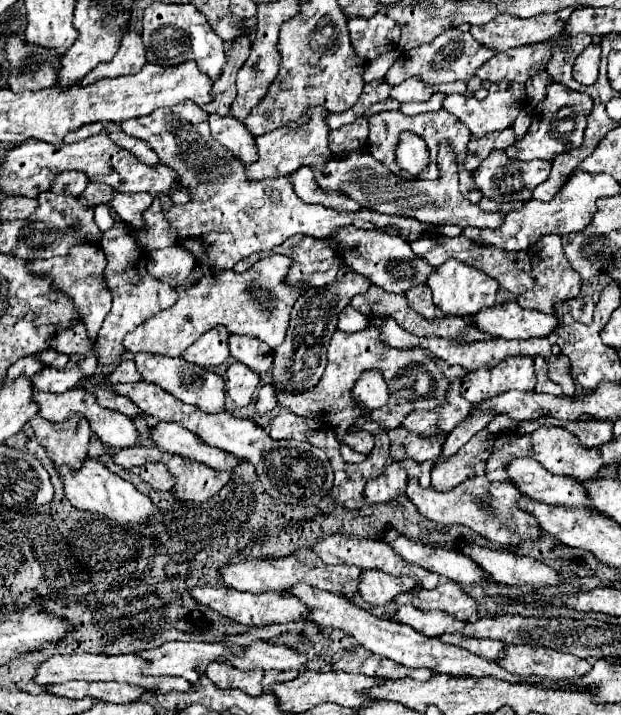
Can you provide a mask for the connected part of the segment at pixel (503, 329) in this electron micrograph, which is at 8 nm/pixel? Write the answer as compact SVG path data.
M501 303L473 315L475 325L489 335L503 339L533 339L555 333L559 321L555 315L523 309L517 303Z

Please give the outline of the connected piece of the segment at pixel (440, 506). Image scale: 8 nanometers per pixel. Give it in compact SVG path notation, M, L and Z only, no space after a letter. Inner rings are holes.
M475 477L467 479L449 493L437 493L431 487L423 489L419 487L419 483L415 483L415 479L409 479L407 497L429 521L439 525L467 525L483 539L501 547L515 549L523 541L539 541L543 537L539 521L519 507L519 501L525 499L525 495L513 483L491 483L485 477Z

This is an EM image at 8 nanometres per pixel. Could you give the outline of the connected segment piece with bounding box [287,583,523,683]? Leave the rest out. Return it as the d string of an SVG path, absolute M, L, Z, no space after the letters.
M305 583L295 585L293 589L287 591L289 595L299 597L307 607L309 607L309 621L315 621L317 625L323 627L333 627L333 629L341 629L347 631L351 637L355 637L361 645L365 645L369 651L393 659L401 665L407 667L427 667L433 669L437 673L447 673L447 675L493 675L497 679L507 679L507 681L523 681L523 679L515 679L515 675L507 673L503 667L499 667L497 663L491 663L463 647L451 645L451 643L443 643L437 637L425 637L419 631L415 631L409 625L403 623L395 623L391 619L383 619L383 617L375 617L373 613L357 607L355 603L351 603L347 597L341 595L333 595L315 587L309 587Z

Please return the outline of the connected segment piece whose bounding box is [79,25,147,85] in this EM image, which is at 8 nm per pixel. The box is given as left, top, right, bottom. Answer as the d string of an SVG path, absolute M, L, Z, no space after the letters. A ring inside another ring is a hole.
M127 25L127 27L123 27L119 51L115 53L115 57L107 63L99 63L95 69L91 69L79 81L79 85L97 83L103 77L123 77L123 75L139 73L145 63L147 61L145 61L145 49L141 43L141 35L131 25Z

